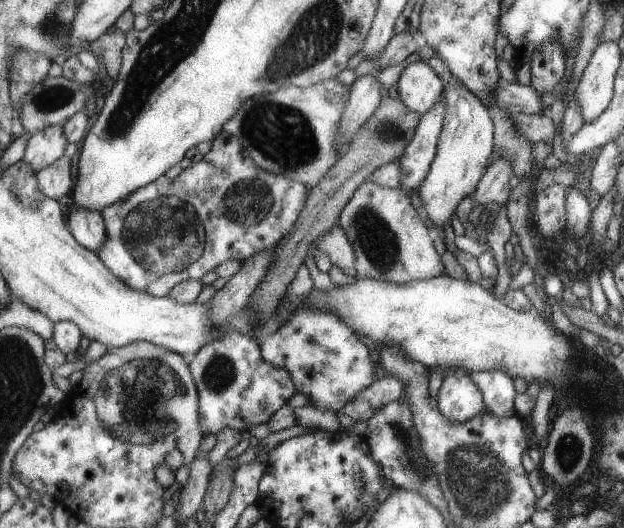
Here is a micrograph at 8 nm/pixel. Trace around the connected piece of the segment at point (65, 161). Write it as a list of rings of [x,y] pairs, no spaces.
[[[64,155],[50,166],[44,167],[37,174],[39,189],[51,199],[64,198],[75,187],[70,168],[70,158]]]

